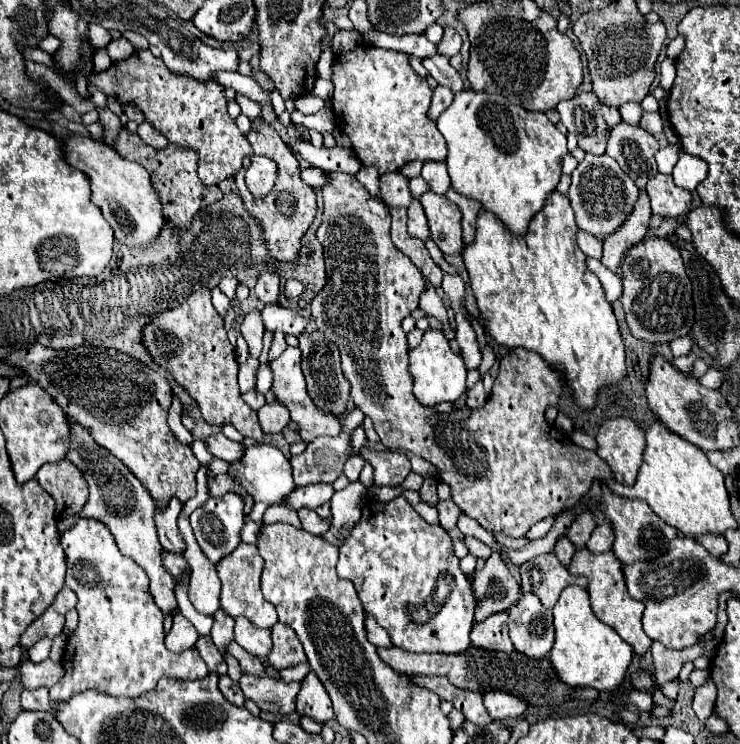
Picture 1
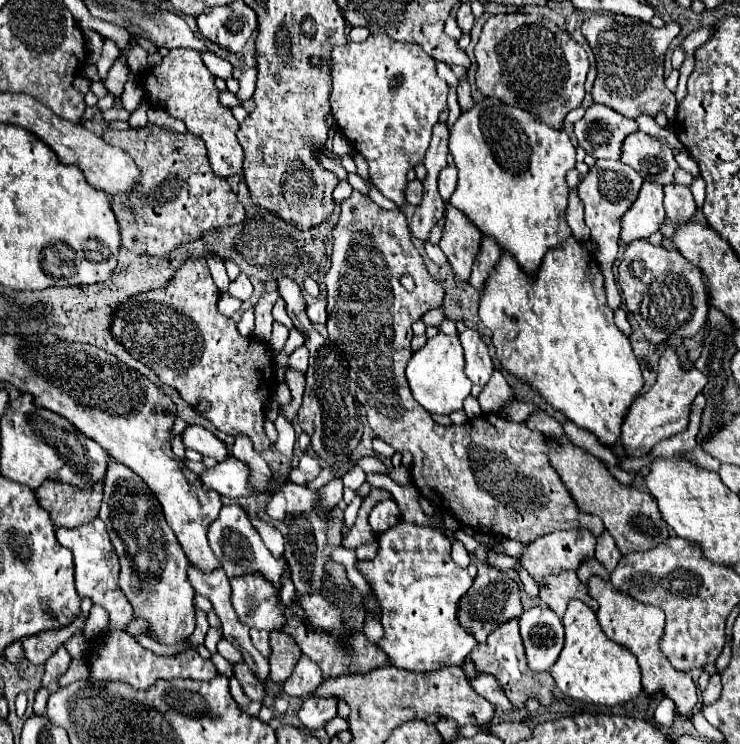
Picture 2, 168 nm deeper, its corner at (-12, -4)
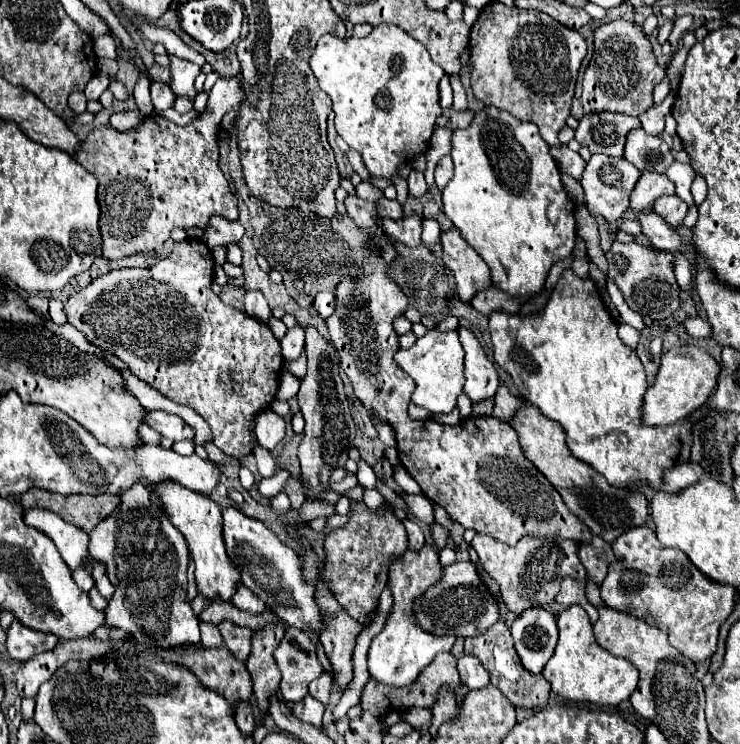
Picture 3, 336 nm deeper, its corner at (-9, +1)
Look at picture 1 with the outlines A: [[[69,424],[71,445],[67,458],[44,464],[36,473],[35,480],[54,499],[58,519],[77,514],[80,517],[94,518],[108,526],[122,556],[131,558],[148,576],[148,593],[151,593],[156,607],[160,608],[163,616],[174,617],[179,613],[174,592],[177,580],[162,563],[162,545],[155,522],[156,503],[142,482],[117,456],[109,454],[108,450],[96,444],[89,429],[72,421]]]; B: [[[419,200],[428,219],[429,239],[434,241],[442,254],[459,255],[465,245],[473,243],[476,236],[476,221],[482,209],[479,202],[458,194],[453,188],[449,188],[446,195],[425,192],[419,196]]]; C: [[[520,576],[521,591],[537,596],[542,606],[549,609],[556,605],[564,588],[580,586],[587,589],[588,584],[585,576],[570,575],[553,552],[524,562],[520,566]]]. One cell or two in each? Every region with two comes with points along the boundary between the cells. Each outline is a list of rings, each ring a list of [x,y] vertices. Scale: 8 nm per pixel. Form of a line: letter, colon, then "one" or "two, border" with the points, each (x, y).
A: two, border (66, 458), (81, 472), (88, 488), (87, 498), (78, 512), (79, 514)
B: two, border (445, 196), (453, 201), (459, 210), (464, 245)
C: one

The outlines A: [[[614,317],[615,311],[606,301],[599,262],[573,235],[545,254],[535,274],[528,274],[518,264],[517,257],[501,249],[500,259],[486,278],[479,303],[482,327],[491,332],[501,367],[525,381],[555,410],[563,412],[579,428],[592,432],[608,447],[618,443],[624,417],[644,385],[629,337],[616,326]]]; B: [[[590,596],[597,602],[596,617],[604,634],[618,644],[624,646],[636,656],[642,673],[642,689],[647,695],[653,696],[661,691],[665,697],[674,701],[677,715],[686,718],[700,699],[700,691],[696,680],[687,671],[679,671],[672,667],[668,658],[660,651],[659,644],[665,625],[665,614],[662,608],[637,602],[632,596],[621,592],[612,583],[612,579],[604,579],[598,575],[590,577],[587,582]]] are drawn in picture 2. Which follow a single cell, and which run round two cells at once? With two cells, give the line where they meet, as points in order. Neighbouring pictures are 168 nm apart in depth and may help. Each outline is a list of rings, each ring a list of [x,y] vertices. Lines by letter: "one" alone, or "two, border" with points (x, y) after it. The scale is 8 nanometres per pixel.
A: one
B: one

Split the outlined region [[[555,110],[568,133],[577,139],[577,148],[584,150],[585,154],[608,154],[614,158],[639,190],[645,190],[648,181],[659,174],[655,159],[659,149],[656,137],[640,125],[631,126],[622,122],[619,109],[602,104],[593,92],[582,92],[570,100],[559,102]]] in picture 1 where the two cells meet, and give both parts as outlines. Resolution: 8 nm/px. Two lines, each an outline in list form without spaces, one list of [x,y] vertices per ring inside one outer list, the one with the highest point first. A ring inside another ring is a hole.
[[[582,92],[570,100],[559,102],[555,110],[559,113],[559,120],[566,127],[568,133],[577,139],[577,148],[584,150],[585,154],[605,154],[610,129],[622,121],[619,109],[602,104],[593,92]]]
[[[621,121],[610,129],[605,154],[618,162],[639,190],[645,190],[648,181],[659,174],[655,159],[658,149],[654,135],[640,125],[631,126]]]

